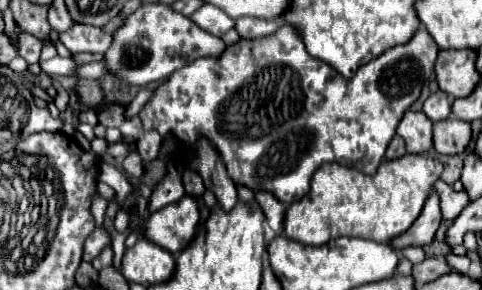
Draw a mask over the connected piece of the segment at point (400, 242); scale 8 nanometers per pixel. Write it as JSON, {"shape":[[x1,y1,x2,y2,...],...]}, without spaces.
{"shape":[[432,194,426,200,420,216,416,218,416,224,412,224,412,228,408,228,408,232,400,234,396,240,390,240,390,244,394,246,394,250,404,250,406,246,412,246,412,244,426,246,432,242,440,226,440,220,442,216,440,216,440,206,438,206,438,196]]}

